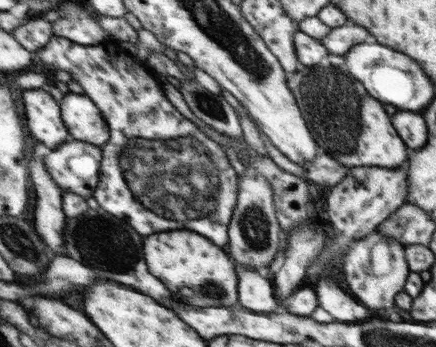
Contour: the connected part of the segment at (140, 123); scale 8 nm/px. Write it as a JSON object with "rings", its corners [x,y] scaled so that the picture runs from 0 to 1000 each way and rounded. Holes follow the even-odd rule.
{"rings":[[[122,104],[103,135],[80,153],[122,207],[133,199],[156,205],[165,228],[190,254],[190,271],[206,277],[232,314],[234,334],[250,357],[255,401],[232,424],[232,516],[216,550],[218,579],[232,599],[291,637],[319,677],[351,677],[383,660],[433,660],[456,677],[475,677],[475,689],[489,700],[502,700],[502,712],[525,706],[528,640],[534,637],[537,605],[546,591],[544,499],[530,481],[521,444],[502,409],[479,398],[452,357],[420,337],[397,308],[351,213],[353,202],[346,190],[314,159],[303,159],[300,147],[275,141],[273,156],[264,159],[264,147],[245,135],[245,124],[197,133],[147,112],[142,104]],[[296,516],[300,516],[300,539],[310,539],[305,556],[319,568],[305,568],[300,550],[291,545]]]}

